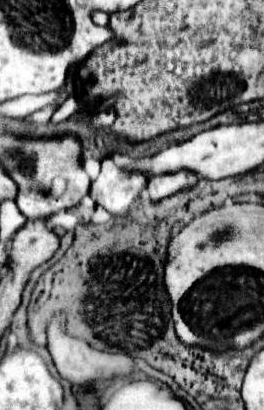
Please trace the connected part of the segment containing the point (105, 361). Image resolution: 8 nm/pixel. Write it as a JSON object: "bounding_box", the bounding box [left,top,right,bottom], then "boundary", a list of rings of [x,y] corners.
{"bounding_box":[48,317,136,385],"boundary":[[[54,317],[48,327],[48,351],[52,355],[52,361],[54,361],[60,377],[70,381],[72,385],[88,385],[94,381],[108,381],[112,377],[120,377],[120,375],[126,377],[134,371],[136,363],[132,357],[128,357],[124,353],[104,353],[104,351],[90,349],[90,345],[86,345],[86,341],[66,335],[62,323],[64,323],[64,317]]]}

